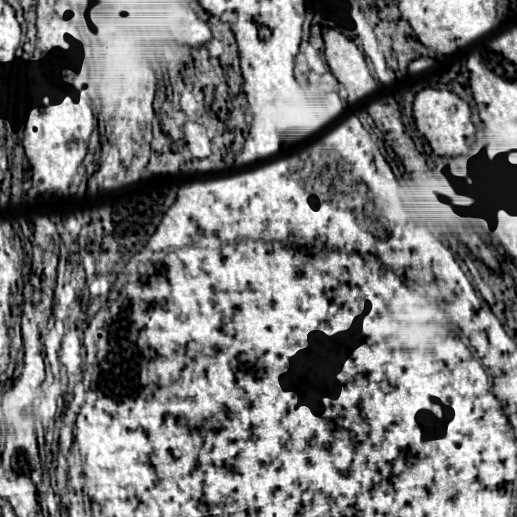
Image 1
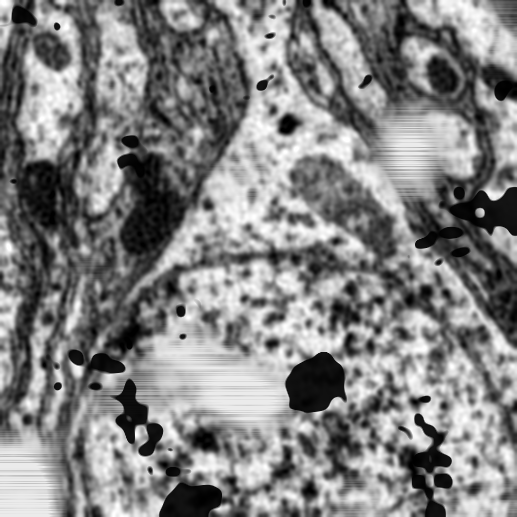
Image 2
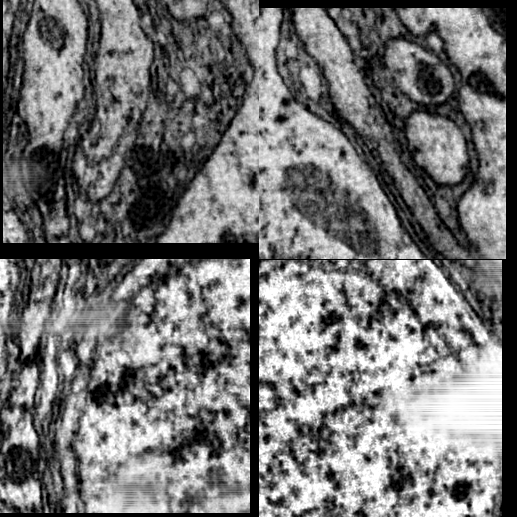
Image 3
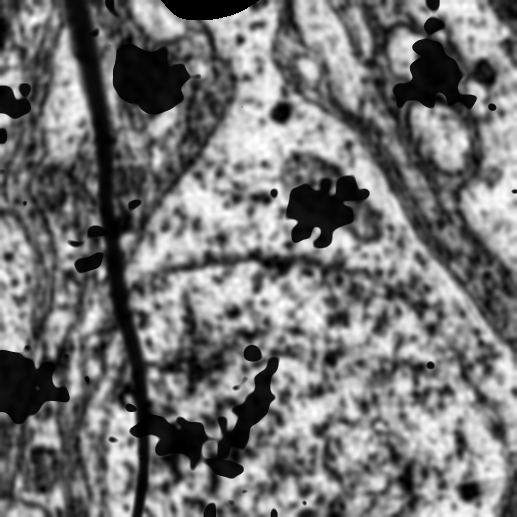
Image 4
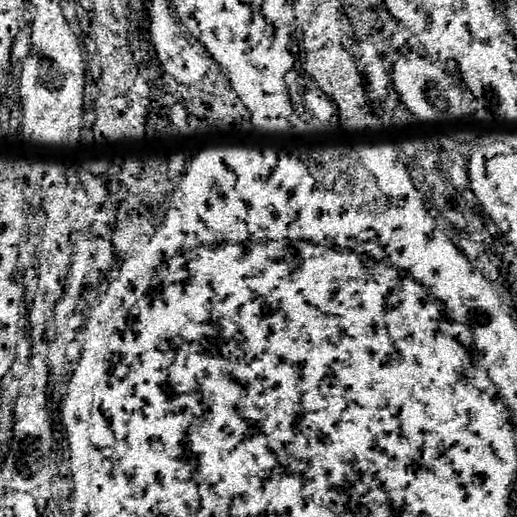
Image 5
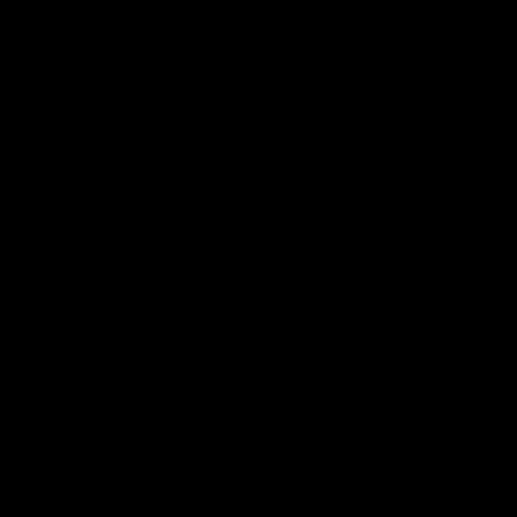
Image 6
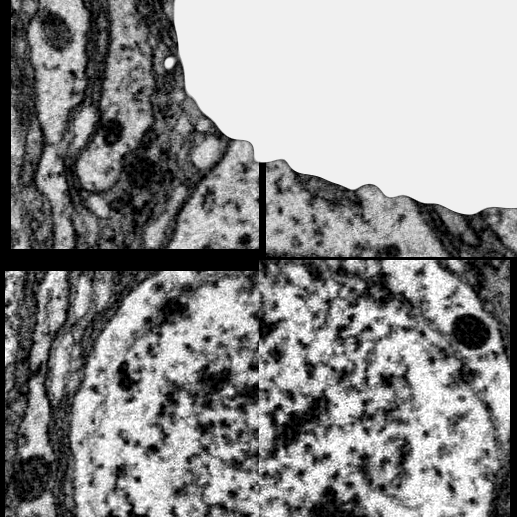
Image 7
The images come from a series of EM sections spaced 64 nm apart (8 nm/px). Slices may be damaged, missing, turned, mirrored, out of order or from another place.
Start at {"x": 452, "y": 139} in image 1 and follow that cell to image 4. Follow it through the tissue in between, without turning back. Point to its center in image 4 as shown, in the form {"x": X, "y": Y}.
{"x": 437, "y": 128}

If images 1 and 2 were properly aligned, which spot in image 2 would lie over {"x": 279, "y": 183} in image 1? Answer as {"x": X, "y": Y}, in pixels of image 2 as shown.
{"x": 285, "y": 201}

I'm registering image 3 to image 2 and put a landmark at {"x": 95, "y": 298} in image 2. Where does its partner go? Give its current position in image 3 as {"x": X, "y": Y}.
{"x": 86, "y": 293}

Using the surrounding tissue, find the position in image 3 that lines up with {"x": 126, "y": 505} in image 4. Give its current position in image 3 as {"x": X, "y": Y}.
{"x": 102, "y": 501}

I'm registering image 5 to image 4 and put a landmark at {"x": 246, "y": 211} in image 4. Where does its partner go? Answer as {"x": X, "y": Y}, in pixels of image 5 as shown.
{"x": 263, "y": 188}

